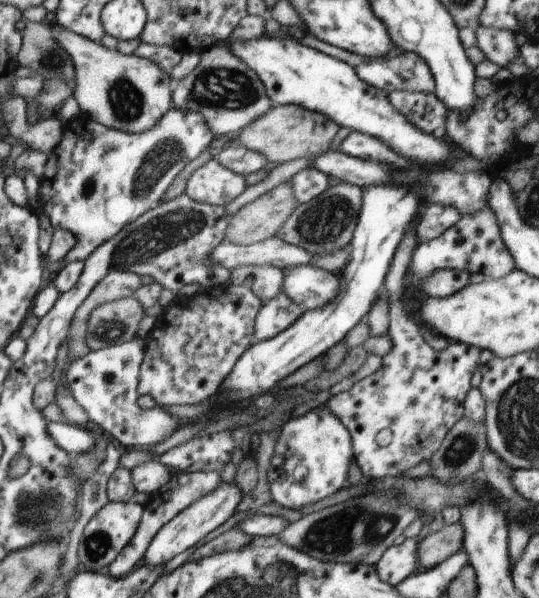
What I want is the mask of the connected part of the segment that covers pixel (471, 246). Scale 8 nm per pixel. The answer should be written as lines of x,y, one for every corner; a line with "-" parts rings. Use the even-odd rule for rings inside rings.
489,206
479,208
473,214
463,215
461,220
448,228
439,238
422,242
413,252
410,262
409,276
411,276
412,290
423,288
423,282
427,276
431,276
436,270
458,270
484,274
486,278
499,279
507,276
515,269
513,255
507,250
503,242
497,218

